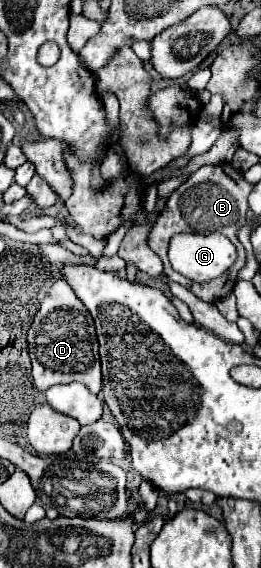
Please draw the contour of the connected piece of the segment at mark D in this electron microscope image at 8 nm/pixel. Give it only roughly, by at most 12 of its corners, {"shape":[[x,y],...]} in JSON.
{"shape":[[53,283],[27,331],[33,383],[99,393],[93,319]]}

